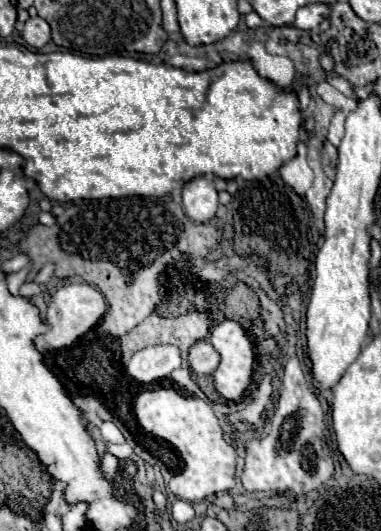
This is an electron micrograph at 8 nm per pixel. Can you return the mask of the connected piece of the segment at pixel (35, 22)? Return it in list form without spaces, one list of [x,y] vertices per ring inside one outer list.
[[[30,17],[24,23],[22,37],[30,47],[42,49],[50,41],[50,25],[42,17]]]

